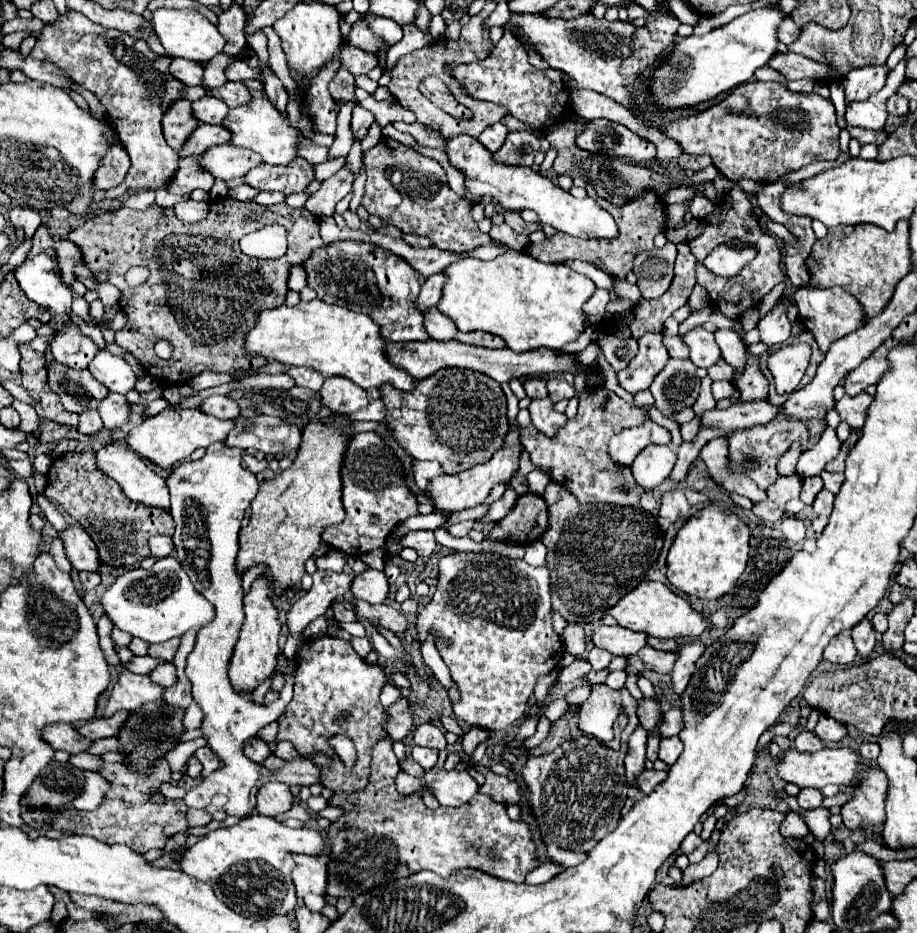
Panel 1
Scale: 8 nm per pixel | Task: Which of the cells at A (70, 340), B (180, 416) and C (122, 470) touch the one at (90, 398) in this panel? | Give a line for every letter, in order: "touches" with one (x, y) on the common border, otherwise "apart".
A: touches (69, 366)
B: apart
C: apart

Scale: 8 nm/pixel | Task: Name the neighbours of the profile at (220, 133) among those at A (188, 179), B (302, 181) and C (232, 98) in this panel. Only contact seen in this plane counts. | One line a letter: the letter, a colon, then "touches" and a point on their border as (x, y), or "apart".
A: touches (190, 155)
B: apart
C: apart

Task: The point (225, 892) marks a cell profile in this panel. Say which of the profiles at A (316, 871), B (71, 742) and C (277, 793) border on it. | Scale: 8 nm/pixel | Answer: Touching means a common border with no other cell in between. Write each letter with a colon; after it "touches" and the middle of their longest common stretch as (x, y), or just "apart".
A: touches (294, 869)
B: apart
C: touches (263, 814)

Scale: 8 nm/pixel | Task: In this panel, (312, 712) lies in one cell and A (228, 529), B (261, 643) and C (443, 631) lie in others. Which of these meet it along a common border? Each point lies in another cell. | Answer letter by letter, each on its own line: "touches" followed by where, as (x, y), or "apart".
A: touches (292, 689)
B: apart
C: apart

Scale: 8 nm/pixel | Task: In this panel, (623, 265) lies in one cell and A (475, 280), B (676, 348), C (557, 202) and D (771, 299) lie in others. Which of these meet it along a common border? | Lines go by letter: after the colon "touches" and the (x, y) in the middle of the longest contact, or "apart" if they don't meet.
A: touches (541, 260)
B: apart
C: touches (597, 238)
D: apart

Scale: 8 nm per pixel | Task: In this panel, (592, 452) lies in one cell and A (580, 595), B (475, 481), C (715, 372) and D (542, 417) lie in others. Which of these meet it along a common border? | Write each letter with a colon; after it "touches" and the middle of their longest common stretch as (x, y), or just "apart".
A: touches (591, 503)
B: touches (521, 440)
C: apart
D: touches (546, 435)

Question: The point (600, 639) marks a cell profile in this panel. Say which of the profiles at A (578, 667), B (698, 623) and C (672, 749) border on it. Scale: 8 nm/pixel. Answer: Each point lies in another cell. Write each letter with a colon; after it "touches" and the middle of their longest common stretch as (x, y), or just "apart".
A: apart
B: touches (633, 629)
C: apart

